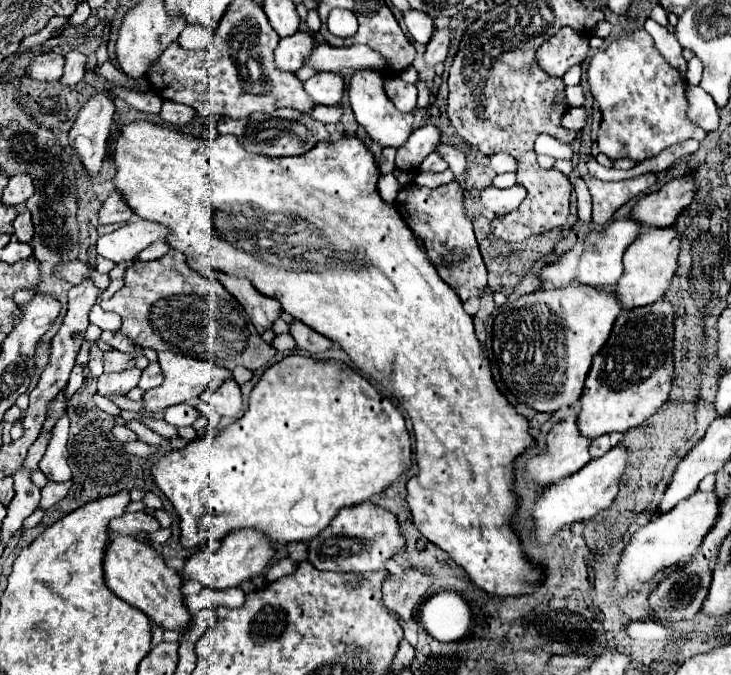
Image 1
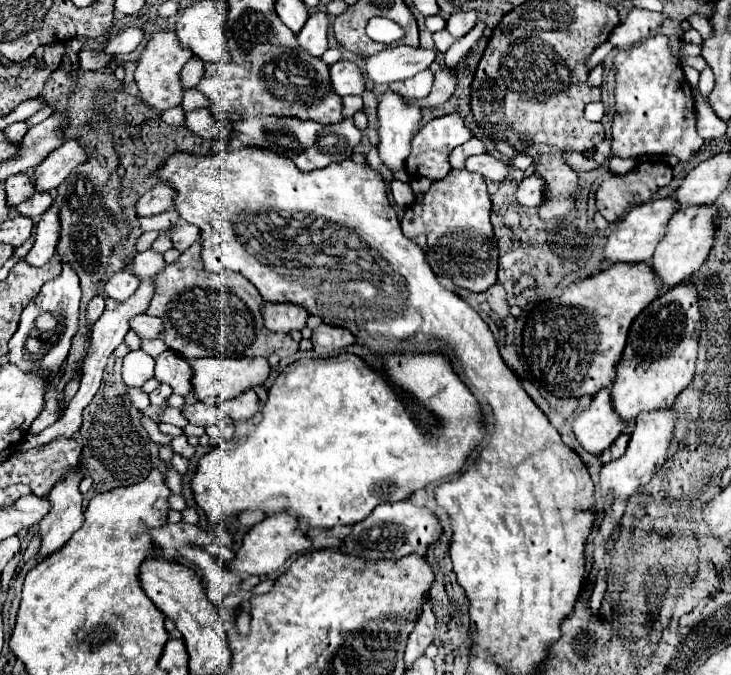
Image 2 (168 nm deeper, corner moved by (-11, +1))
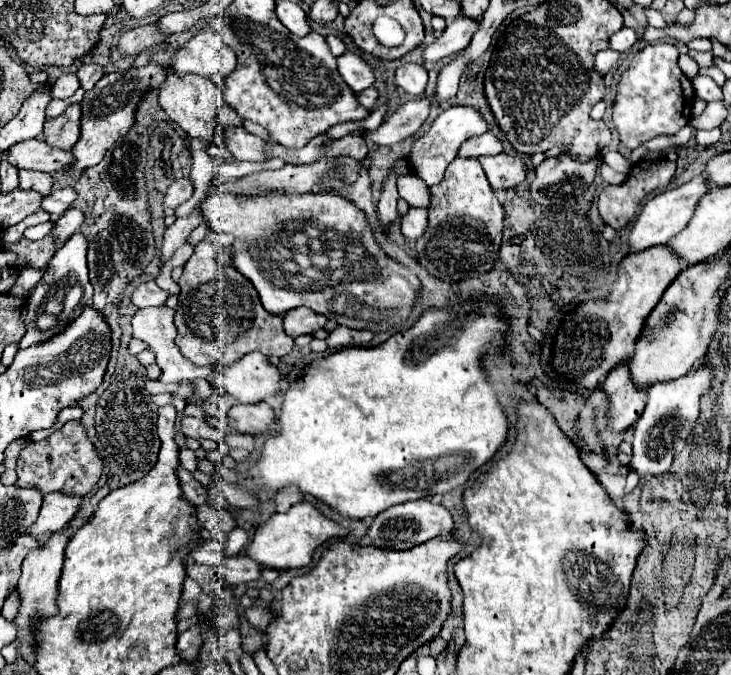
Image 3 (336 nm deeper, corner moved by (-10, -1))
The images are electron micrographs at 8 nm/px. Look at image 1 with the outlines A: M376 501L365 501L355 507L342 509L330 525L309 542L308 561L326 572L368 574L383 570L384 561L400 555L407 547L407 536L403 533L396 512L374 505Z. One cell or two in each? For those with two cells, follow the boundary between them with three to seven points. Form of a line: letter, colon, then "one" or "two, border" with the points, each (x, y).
A: one

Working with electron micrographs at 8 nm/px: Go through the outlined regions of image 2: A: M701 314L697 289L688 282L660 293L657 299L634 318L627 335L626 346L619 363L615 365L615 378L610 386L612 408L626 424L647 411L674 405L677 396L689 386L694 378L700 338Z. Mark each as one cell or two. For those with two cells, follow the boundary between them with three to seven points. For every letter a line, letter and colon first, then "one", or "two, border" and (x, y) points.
A: one

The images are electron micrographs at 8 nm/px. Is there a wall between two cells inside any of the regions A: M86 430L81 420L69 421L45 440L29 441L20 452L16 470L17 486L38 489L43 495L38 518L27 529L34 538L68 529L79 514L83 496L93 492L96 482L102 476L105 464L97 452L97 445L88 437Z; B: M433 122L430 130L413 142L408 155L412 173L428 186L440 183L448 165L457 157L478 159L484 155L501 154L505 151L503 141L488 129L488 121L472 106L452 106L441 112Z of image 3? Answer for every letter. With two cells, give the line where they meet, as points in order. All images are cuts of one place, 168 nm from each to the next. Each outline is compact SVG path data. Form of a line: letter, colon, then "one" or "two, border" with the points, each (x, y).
A: two, border (43, 495), (49, 491), (59, 490), (79, 494), (82, 497)
B: two, border (488, 130), (467, 139), (458, 150), (459, 156)

